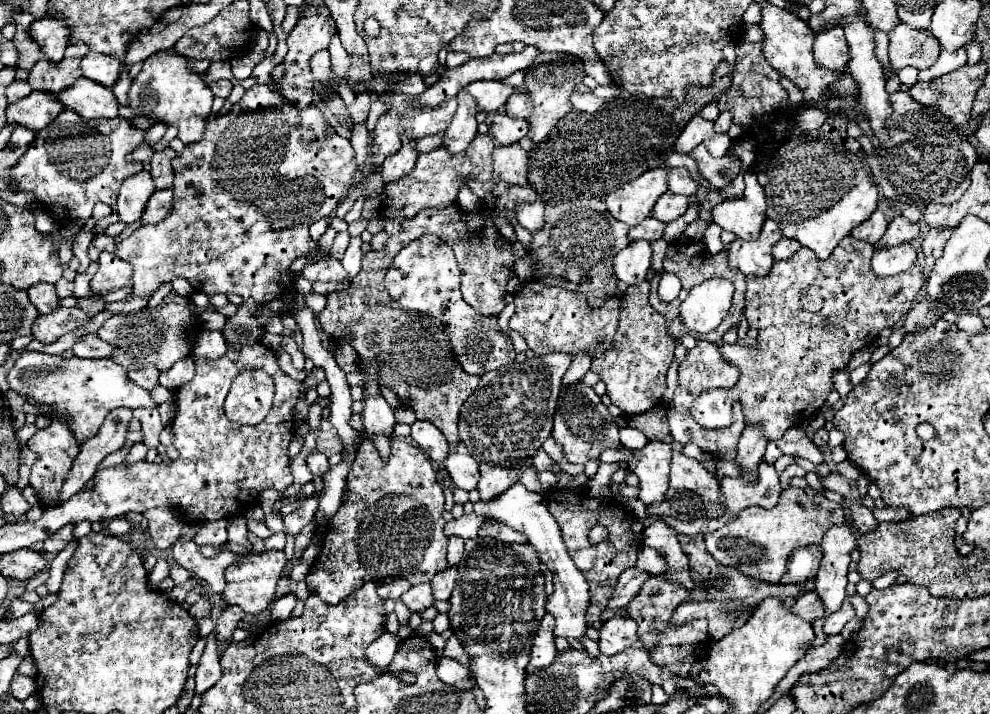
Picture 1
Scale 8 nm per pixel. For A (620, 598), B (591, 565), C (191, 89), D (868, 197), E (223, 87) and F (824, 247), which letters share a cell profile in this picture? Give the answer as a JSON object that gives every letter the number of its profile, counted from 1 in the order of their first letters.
{"A":1,"B":2,"C":3,"D":4,"E":5,"F":4}

